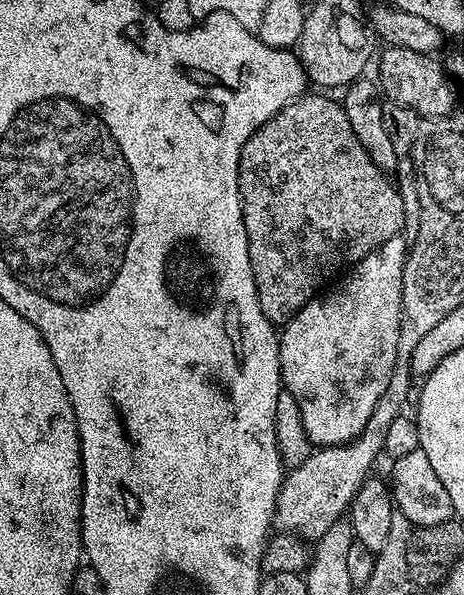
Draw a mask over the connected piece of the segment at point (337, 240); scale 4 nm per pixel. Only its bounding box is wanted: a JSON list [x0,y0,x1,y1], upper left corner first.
[240,94,405,325]

